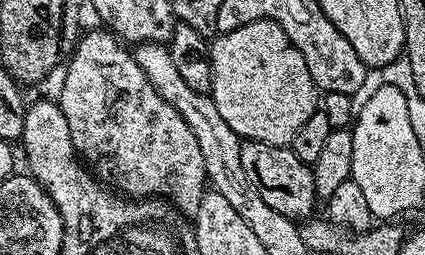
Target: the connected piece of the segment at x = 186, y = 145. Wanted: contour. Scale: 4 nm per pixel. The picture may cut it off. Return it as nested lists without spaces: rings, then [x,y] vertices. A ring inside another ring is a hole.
[[[86,29],[78,37],[65,66],[59,105],[63,116],[67,116],[73,147],[77,149],[84,165],[104,185],[116,188],[130,198],[164,198],[166,202],[172,202],[174,208],[182,214],[195,216],[201,211],[201,201],[207,193],[203,152],[199,152],[199,140],[195,140],[195,132],[187,128],[183,116],[179,116],[176,108],[167,104],[151,80],[147,80],[143,68],[139,68],[132,53],[128,49],[124,50],[126,47],[122,39],[108,29],[100,29]]]

